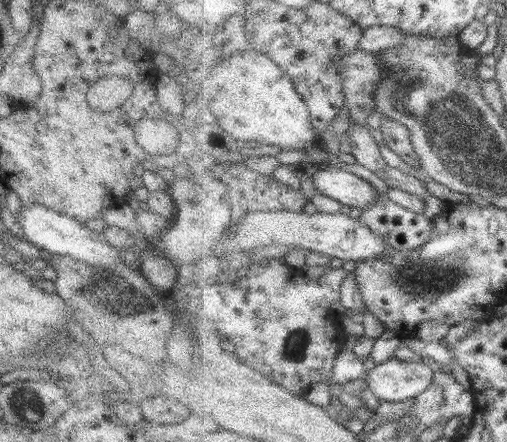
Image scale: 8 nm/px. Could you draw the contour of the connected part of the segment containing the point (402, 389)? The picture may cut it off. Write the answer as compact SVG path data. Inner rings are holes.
M393 357L376 364L365 380L379 401L404 402L423 394L434 379L434 372L422 362L403 362Z

